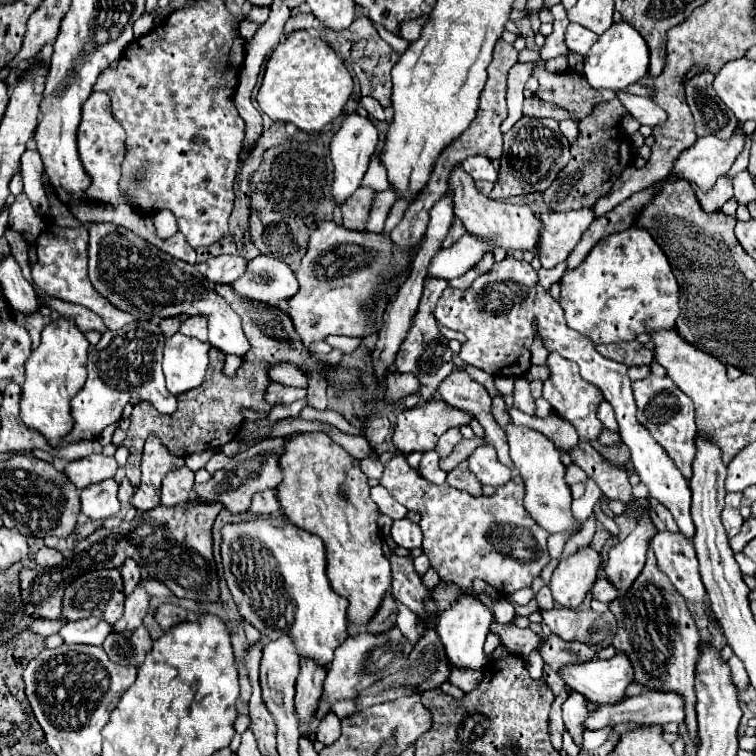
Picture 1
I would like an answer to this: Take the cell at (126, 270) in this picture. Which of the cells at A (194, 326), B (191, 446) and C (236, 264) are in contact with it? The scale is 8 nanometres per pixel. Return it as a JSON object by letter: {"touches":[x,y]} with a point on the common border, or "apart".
{"A":{"touches":[206,322]},"B":{"touches":[236,314]},"C":{"touches":[208,279]}}

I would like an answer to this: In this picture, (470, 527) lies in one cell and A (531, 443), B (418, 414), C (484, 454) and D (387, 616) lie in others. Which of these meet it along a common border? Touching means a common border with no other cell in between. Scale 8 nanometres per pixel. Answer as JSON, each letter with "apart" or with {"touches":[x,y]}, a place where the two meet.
{"A":{"touches":[526,509]},"B":{"touches":[401,452]},"C":{"touches":[505,482]},"D":"apart"}

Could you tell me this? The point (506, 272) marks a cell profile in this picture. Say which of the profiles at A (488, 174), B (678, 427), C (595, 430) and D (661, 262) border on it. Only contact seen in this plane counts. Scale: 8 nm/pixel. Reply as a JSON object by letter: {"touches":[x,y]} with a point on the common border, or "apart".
{"A":"apart","B":{"touches":[653,436]},"C":{"touches":[580,373]},"D":{"touches":[573,328]}}

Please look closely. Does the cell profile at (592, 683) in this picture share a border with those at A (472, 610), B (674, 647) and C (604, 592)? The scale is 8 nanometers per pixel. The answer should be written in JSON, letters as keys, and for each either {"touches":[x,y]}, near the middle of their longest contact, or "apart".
{"A":"apart","B":{"touches":[630,662]},"C":"apart"}

